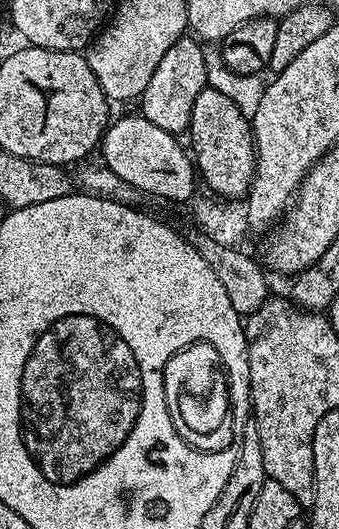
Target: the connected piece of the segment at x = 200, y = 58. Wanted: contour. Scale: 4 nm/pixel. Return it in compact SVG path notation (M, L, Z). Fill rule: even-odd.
M184 37L171 46L165 57L161 57L161 62L157 64L157 70L153 72L149 85L145 85L145 93L141 97L141 114L153 121L157 129L165 129L170 135L179 137L182 136L182 131L184 134L190 128L197 93L208 87L203 49L204 44L198 38Z

